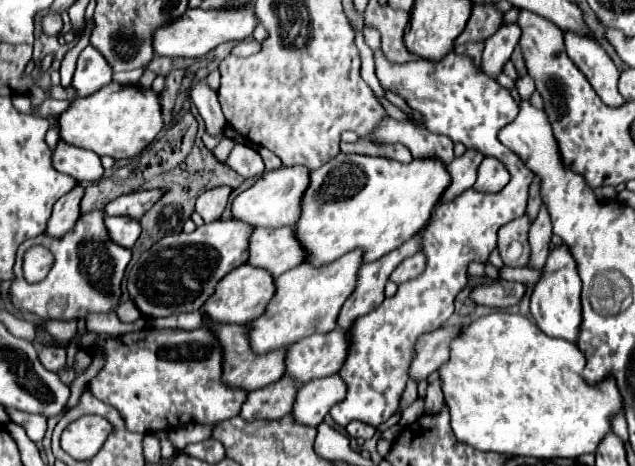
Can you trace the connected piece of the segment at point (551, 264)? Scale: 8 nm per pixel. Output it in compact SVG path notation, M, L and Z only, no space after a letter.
M556 245L546 259L546 265L542 267L542 277L536 283L532 297L530 297L530 311L536 319L536 325L542 327L546 335L576 341L578 327L582 321L580 291L582 291L582 281L580 281L574 257L570 255L570 249L566 245Z

